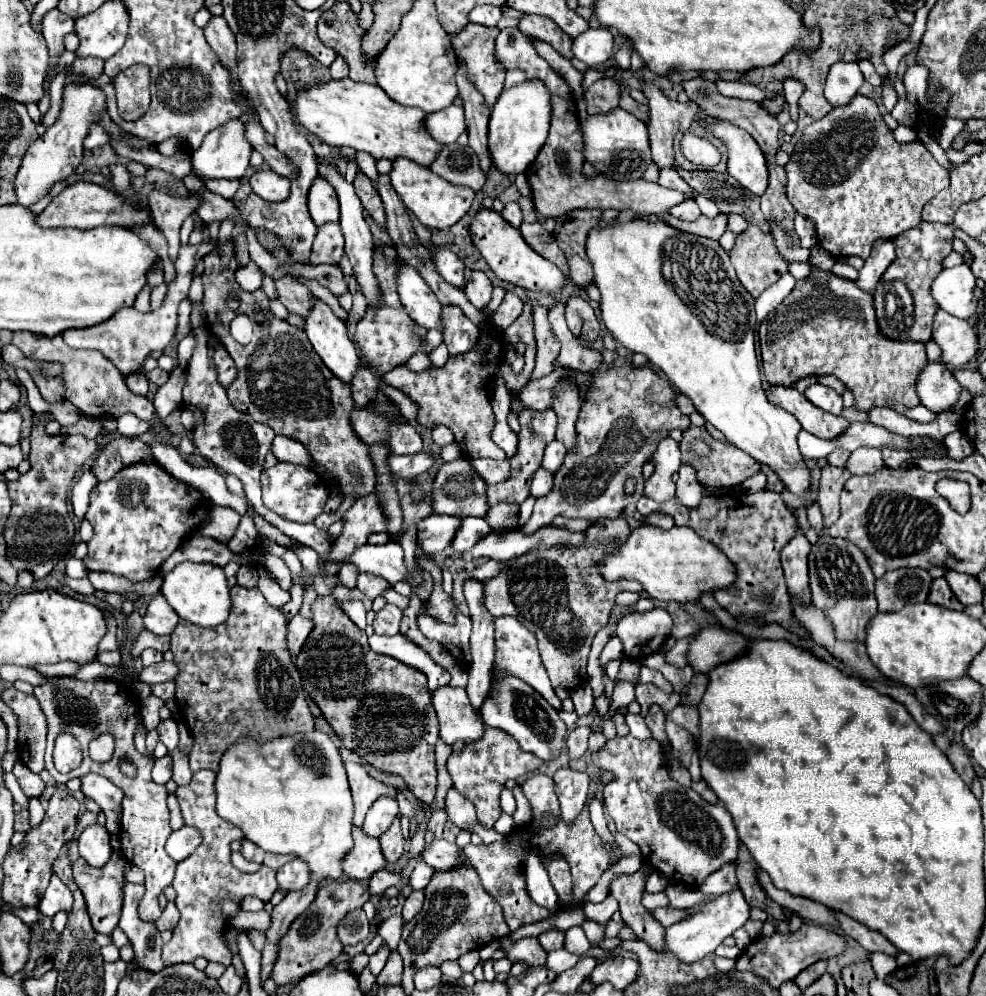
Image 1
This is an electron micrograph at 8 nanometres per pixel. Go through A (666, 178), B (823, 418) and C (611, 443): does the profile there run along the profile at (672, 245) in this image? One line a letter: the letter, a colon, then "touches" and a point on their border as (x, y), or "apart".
A: apart
B: touches (783, 409)
C: touches (670, 384)

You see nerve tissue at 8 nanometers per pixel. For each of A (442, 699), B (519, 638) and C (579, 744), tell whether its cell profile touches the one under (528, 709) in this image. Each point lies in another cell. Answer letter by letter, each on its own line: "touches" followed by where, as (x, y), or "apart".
A: touches (481, 716)
B: touches (532, 687)
C: touches (565, 740)

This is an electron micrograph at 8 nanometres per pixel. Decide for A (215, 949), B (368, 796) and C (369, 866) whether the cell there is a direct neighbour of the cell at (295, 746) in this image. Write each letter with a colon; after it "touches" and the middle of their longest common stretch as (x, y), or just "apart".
A: touches (221, 815)
B: touches (351, 793)
C: touches (349, 851)

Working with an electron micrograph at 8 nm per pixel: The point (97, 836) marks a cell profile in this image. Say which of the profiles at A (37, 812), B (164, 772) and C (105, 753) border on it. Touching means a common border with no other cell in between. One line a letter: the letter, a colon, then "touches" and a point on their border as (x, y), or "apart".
A: apart
B: apart
C: apart

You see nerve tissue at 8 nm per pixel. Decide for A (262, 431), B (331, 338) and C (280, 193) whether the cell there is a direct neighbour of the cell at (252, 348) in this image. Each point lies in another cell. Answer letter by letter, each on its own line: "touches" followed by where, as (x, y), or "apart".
A: touches (248, 413)
B: touches (322, 360)
C: apart

